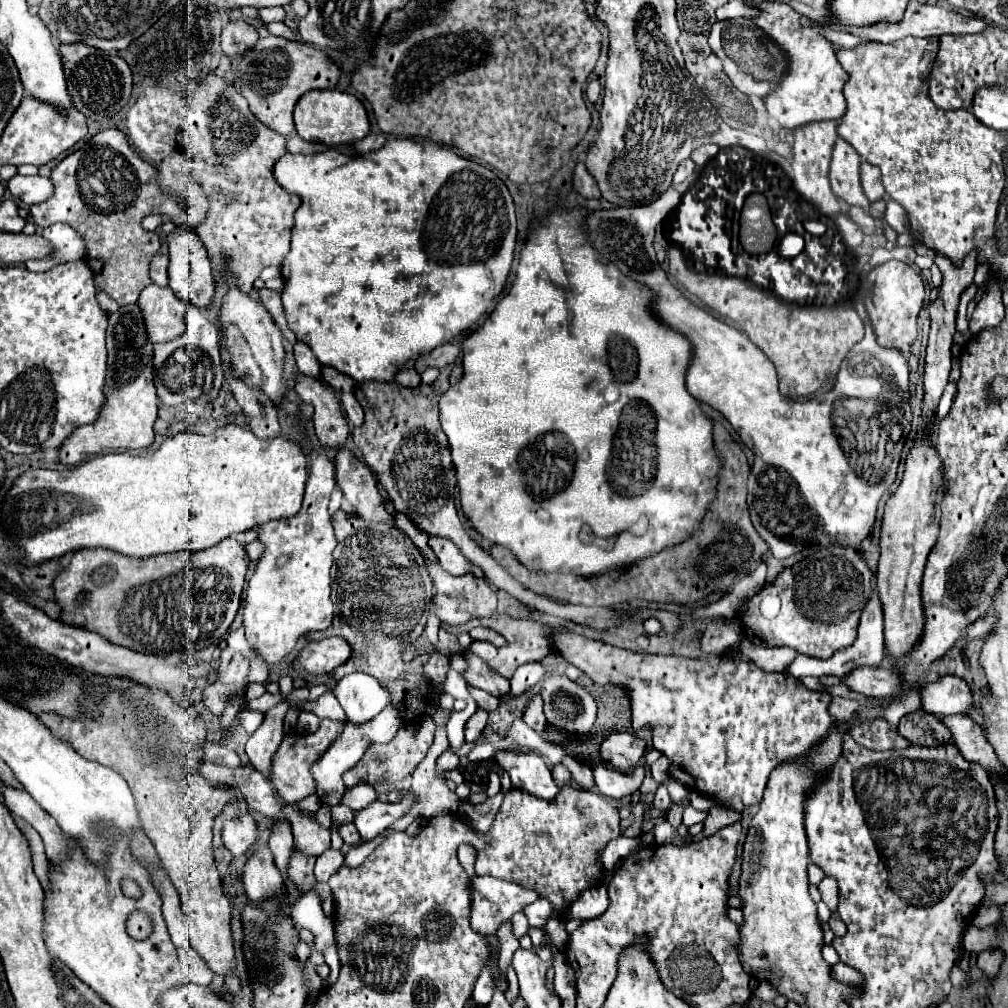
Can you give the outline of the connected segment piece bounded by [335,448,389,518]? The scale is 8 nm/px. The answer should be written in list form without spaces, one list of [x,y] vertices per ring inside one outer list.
[[[349,448],[339,450],[337,460],[337,482],[345,494],[345,498],[357,508],[361,516],[373,518],[389,518],[385,512],[385,502],[377,488],[377,478],[369,470],[365,462],[359,462]]]

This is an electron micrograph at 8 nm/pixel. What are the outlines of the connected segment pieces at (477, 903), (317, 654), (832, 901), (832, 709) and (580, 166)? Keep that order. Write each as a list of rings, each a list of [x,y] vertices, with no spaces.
[[[471,874],[471,928],[483,936],[491,936],[497,932],[499,924],[511,918],[515,912],[523,910],[527,904],[537,900],[537,892],[531,888],[523,888],[521,884],[513,884],[507,880],[497,880],[493,876],[477,876]]]
[[[325,638],[319,642],[309,642],[299,658],[297,668],[305,674],[327,674],[351,658],[353,650],[343,638]]]
[[[825,876],[821,882],[819,882],[819,892],[821,892],[821,898],[823,898],[823,902],[829,906],[829,910],[831,912],[835,912],[837,910],[837,882],[835,882],[835,878],[829,878],[829,876]]]
[[[833,696],[831,704],[829,704],[829,714],[837,720],[847,720],[851,718],[855,712],[859,710],[859,704],[855,700],[849,700],[849,698],[839,698],[839,696]]]
[[[577,162],[573,186],[579,190],[579,194],[581,194],[583,198],[601,198],[601,192],[599,192],[599,188],[597,188],[597,182],[595,182],[595,178],[587,172],[587,168],[585,168],[583,162]]]

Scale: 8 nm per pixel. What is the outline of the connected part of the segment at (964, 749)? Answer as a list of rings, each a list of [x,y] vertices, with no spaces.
[[[955,714],[955,716],[945,716],[943,724],[949,728],[953,742],[961,750],[963,758],[969,762],[981,764],[987,772],[993,770],[1003,770],[1001,762],[997,760],[997,754],[989,746],[983,728],[969,716],[969,714]]]

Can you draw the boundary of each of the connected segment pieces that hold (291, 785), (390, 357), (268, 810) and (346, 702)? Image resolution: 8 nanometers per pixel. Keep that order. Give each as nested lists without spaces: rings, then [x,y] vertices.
[[[321,720],[321,726],[317,732],[311,734],[301,734],[301,732],[289,732],[285,734],[281,746],[275,752],[273,758],[273,766],[271,766],[271,784],[279,790],[279,794],[283,796],[283,800],[287,804],[297,804],[303,798],[315,794],[315,780],[311,774],[311,766],[319,760],[319,756],[325,754],[325,748],[329,748],[329,744],[333,744],[333,740],[341,734],[343,724],[339,722],[331,722],[331,720]]]
[[[389,138],[379,150],[359,154],[359,156],[345,156],[335,150],[317,152],[313,156],[305,154],[285,154],[275,164],[275,180],[287,188],[291,194],[301,198],[301,206],[295,212],[295,226],[291,236],[291,250],[281,264],[285,292],[283,292],[283,308],[289,322],[289,328],[297,334],[297,340],[311,344],[309,348],[317,356],[321,364],[333,366],[339,372],[351,376],[357,382],[363,380],[377,380],[377,382],[393,382],[395,374],[401,366],[411,360],[419,358],[421,354],[431,352],[439,344],[453,342],[461,332],[477,324],[489,310],[489,306],[499,298],[503,286],[507,282],[513,250],[515,250],[515,206],[513,198],[503,184],[503,180],[483,164],[457,156],[443,144],[421,140],[421,138]]]
[[[201,762],[199,774],[207,780],[215,780],[225,784],[227,788],[233,788],[237,794],[241,794],[251,810],[257,810],[271,818],[283,818],[281,806],[271,790],[269,780],[259,774],[255,768],[229,768],[213,762]]]
[[[365,672],[343,676],[333,688],[333,694],[347,714],[347,720],[355,724],[373,720],[387,704],[391,704],[389,692]]]

